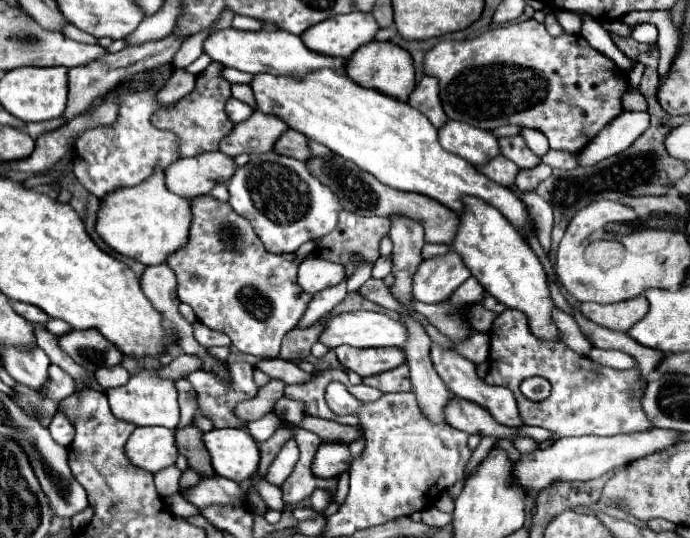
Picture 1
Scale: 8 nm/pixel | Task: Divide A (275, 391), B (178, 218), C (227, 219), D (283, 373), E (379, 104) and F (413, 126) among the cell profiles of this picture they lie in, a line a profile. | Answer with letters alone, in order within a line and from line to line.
A
B
C
D
E F

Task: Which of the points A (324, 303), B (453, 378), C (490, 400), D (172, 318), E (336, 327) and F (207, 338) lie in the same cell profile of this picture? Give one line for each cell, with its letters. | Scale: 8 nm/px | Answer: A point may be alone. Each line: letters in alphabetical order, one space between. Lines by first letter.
A
B C
D
E
F

